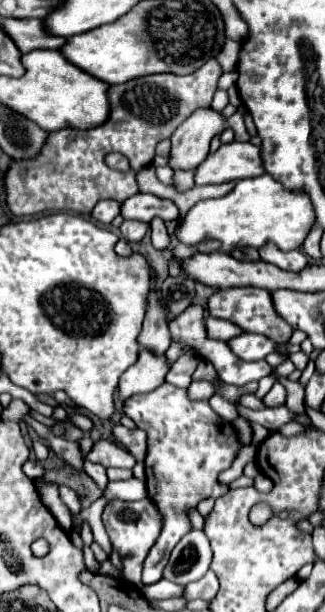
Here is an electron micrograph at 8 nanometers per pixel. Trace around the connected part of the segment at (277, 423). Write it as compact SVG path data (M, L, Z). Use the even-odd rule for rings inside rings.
M239 406L239 414L243 418L249 418L253 422L263 424L269 430L279 430L283 424L287 424L287 422L297 418L297 414L291 408L287 408L287 406L281 406L281 408L261 408L261 410L247 410L247 408Z

